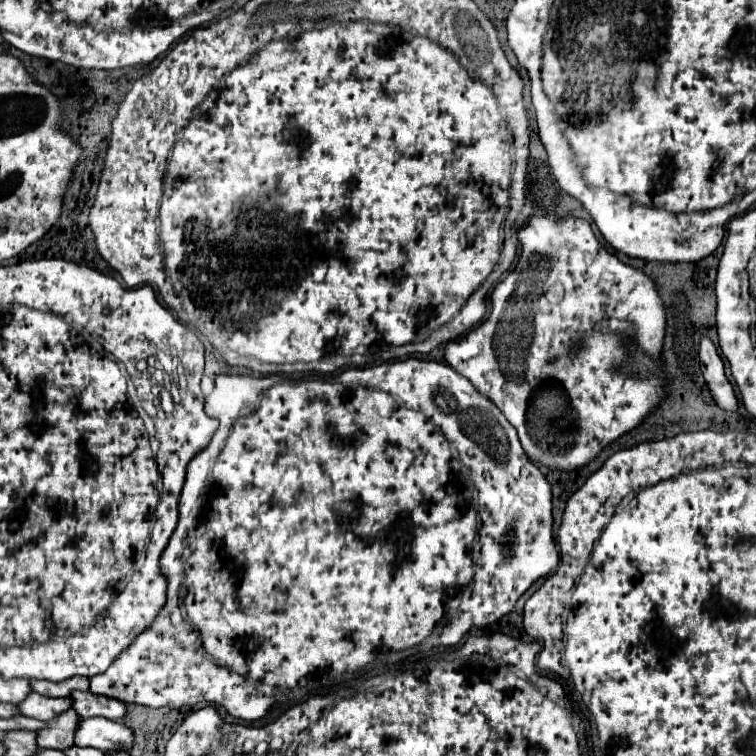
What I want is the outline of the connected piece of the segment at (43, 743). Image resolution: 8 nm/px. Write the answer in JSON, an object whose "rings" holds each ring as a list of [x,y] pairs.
{"rings":[[[74,709],[66,711],[62,717],[56,719],[52,727],[46,727],[38,731],[38,745],[42,749],[60,749],[64,751],[66,747],[74,745],[74,731],[76,725],[80,723],[80,717]]]}

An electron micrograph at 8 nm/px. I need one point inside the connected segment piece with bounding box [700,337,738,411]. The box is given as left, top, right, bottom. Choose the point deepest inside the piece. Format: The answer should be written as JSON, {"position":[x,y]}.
{"position":[712,366]}

